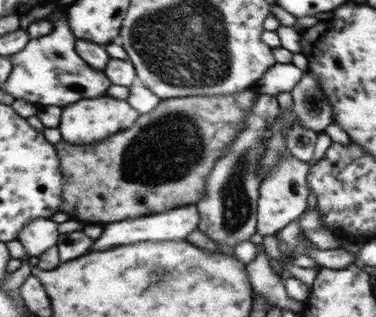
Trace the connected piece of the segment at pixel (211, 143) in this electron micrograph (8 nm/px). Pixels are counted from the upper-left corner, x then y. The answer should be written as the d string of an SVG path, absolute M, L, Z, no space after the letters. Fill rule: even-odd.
M247 89L243 92L219 94L217 96L187 96L160 100L157 107L142 114L137 123L125 131L92 145L72 145L67 139L58 144L62 158L63 172L66 173L66 201L61 211L70 214L72 219L85 224L110 224L129 217L153 215L155 211L175 209L179 205L197 203L205 195L207 177L214 169L213 163L222 159L234 143L235 137L243 132L246 117L258 99L257 91Z

